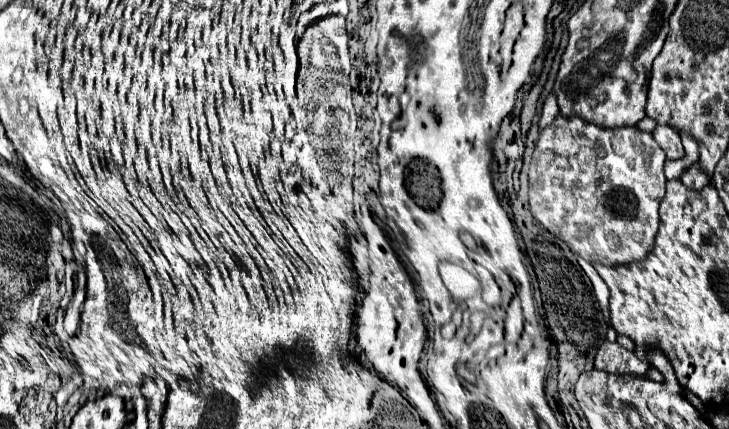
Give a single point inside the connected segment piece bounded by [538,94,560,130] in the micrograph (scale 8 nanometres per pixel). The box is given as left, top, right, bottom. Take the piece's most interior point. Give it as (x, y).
(550, 109)

